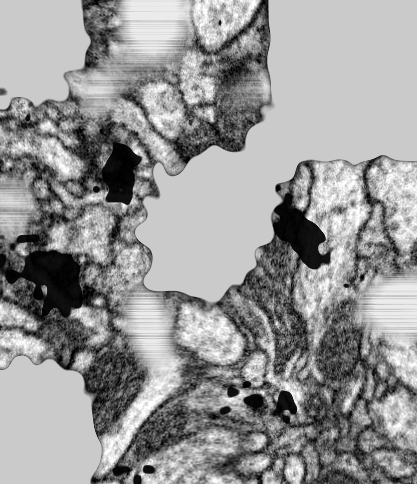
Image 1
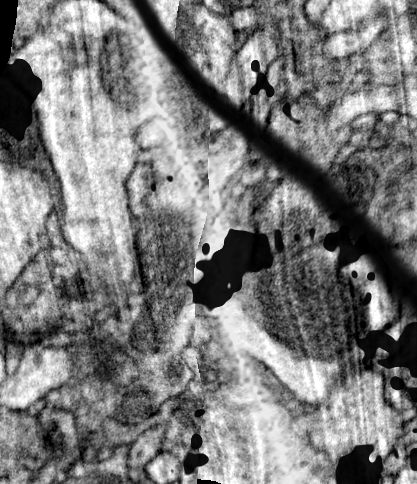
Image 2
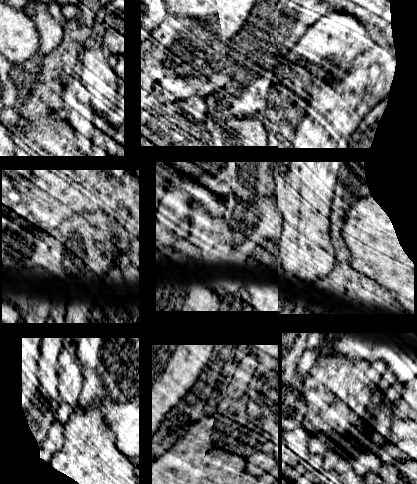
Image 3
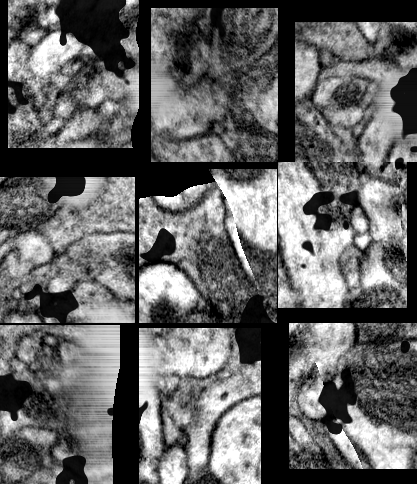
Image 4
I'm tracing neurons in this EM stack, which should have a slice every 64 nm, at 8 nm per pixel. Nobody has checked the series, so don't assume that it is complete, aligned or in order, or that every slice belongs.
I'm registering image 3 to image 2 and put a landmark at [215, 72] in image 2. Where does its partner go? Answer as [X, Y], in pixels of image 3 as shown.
[153, 86]

